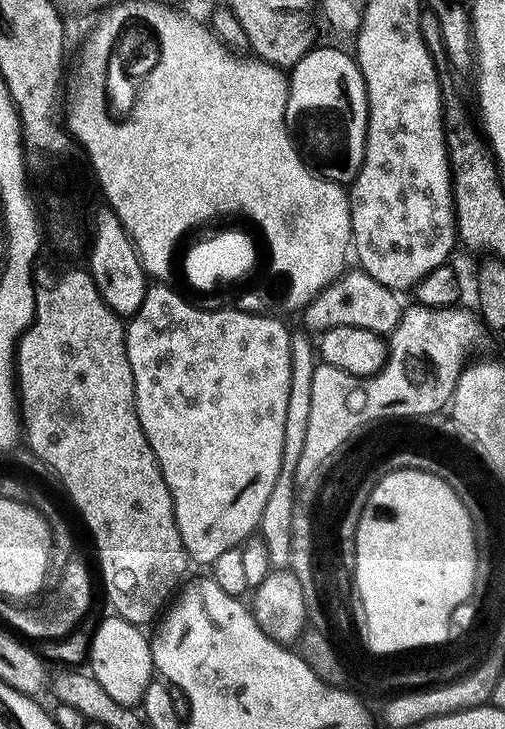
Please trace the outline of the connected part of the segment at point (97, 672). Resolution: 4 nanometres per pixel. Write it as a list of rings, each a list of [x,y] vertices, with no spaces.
[[[108,614],[108,617],[99,625],[95,625],[92,633],[92,648],[88,652],[87,663],[92,664],[90,674],[102,686],[102,690],[106,690],[106,694],[110,694],[110,698],[114,698],[114,702],[136,706],[141,703],[148,689],[148,685],[153,683],[154,669],[152,667],[152,645],[149,637],[143,636],[141,629],[135,624],[126,622],[118,615]]]

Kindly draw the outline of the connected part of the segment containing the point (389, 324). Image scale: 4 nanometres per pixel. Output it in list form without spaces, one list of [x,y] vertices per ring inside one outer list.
[[[361,268],[345,271],[344,275],[326,287],[302,310],[303,329],[310,334],[323,334],[331,329],[350,326],[368,329],[376,335],[389,335],[401,320],[403,303],[392,289],[382,286]]]

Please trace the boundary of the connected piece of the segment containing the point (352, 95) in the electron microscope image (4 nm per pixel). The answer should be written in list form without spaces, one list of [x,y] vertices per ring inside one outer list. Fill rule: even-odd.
[[[312,48],[293,65],[288,76],[285,122],[305,161],[335,184],[351,185],[364,161],[368,129],[366,86],[351,51]]]

